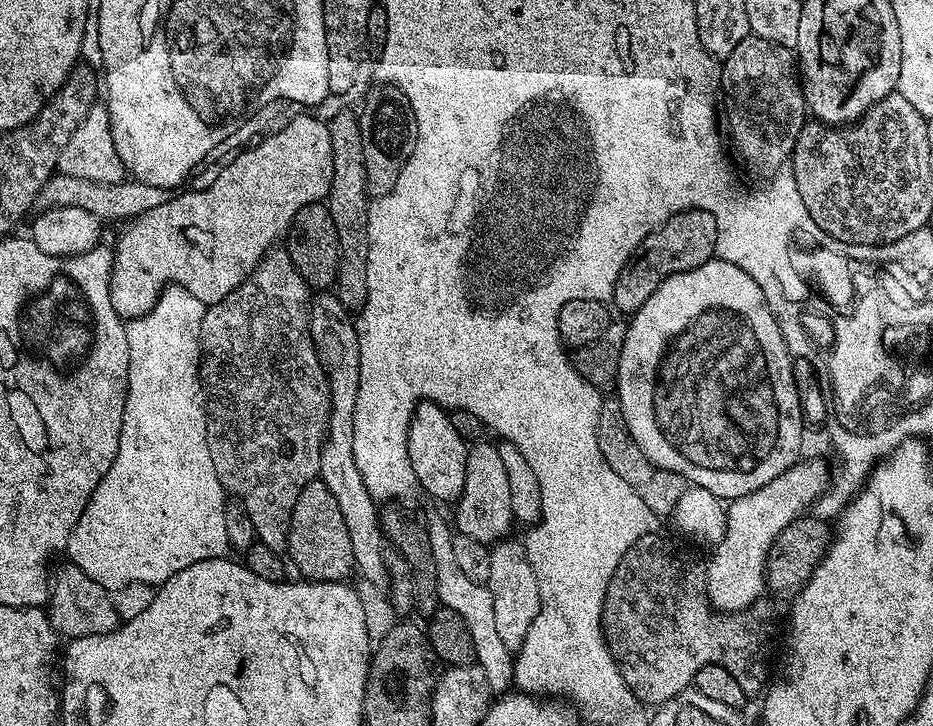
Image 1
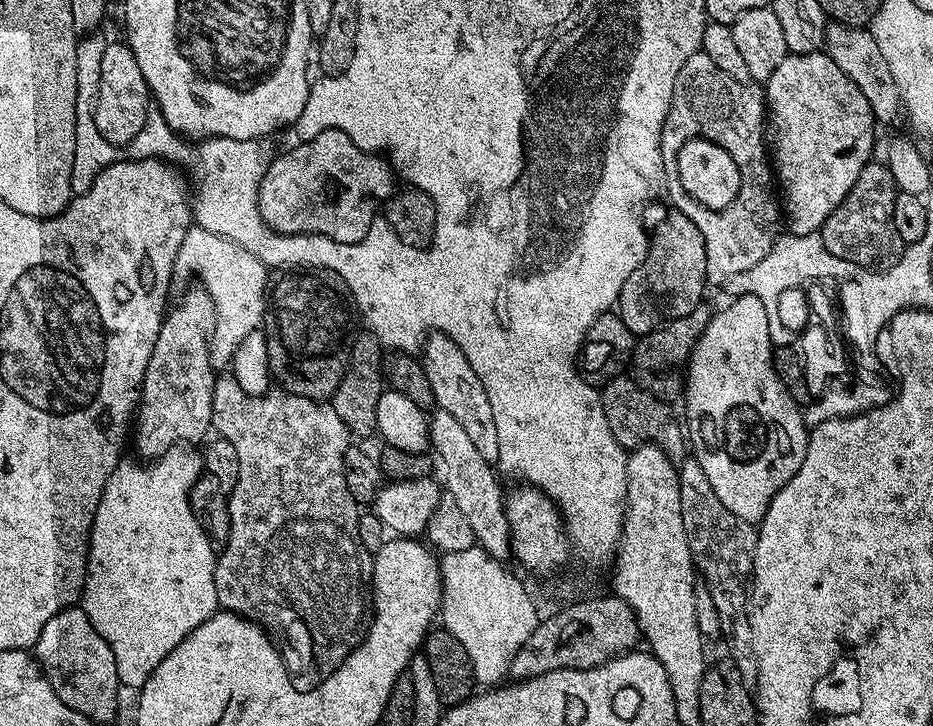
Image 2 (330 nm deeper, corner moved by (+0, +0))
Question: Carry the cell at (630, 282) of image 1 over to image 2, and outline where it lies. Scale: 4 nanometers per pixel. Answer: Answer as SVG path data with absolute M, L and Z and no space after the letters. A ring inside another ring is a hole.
M668 210L668 213L657 222L656 229L651 229L648 251L643 253L640 265L624 278L615 307L626 328L639 338L662 324L668 324L671 320L677 320L693 312L705 299L704 288L706 289L707 284L706 246L702 234L698 234L698 226L694 226L694 222L686 218L686 214Z

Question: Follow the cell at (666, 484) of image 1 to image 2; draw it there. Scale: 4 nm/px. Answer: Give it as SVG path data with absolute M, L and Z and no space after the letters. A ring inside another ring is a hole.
M617 378L599 389L602 410L610 426L610 434L625 450L639 448L642 444L657 444L673 462L686 456L686 432L681 421L672 413L673 405L667 400L659 400L654 394L642 390L630 378Z

